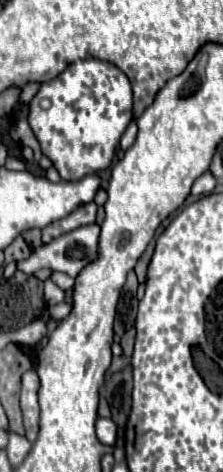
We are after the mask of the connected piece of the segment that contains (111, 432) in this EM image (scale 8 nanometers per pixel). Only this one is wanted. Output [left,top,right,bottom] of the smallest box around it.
[96,419,116,445]

